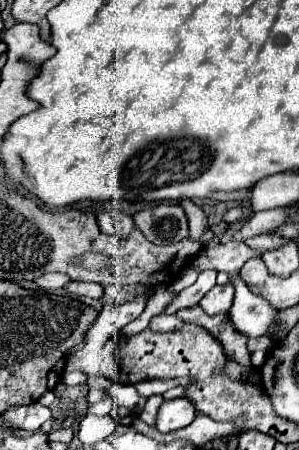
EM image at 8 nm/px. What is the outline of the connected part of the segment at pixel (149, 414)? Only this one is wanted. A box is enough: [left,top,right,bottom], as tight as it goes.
[140,395,164,428]

